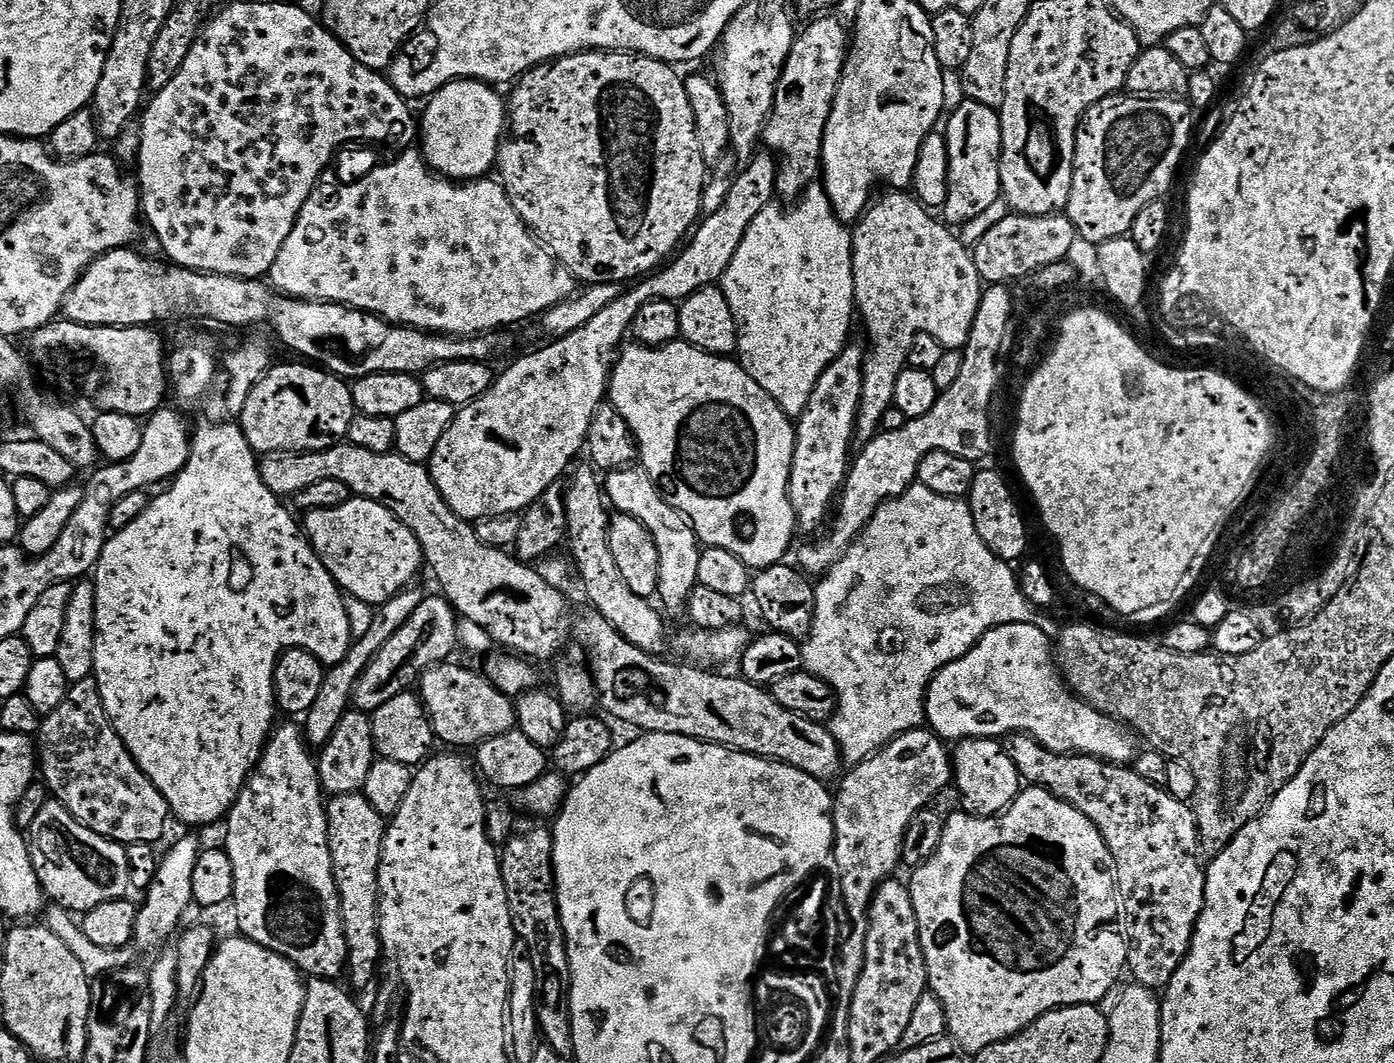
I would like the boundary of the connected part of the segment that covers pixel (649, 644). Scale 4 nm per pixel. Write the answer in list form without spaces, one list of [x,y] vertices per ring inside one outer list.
[[[591,467],[578,468],[575,469],[577,472],[572,485],[564,492],[568,527],[566,548],[572,551],[572,560],[576,563],[584,596],[596,607],[593,609],[598,615],[606,618],[606,622],[610,622],[614,630],[618,630],[622,638],[626,638],[626,642],[638,646],[638,650],[646,654],[659,657],[664,648],[665,617],[651,599],[634,594],[634,590],[626,586],[626,578],[622,578],[622,570],[618,570],[618,561],[614,559],[614,550],[610,550],[610,508],[606,503],[606,493],[601,481],[596,481],[597,473]]]

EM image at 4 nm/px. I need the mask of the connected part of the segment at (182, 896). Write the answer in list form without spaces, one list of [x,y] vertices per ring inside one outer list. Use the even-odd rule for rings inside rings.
[[[184,836],[172,844],[172,849],[163,853],[158,874],[148,891],[143,893],[144,905],[139,905],[136,913],[135,943],[164,944],[177,935],[181,927],[180,919],[188,912],[188,907],[193,907],[192,891],[194,890],[194,866],[198,862],[202,851],[202,843],[196,836]]]

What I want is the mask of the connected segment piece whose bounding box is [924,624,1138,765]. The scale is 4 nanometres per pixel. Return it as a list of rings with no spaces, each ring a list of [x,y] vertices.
[[[1007,624],[990,630],[965,656],[950,662],[930,682],[924,696],[926,724],[945,742],[969,738],[1004,738],[1013,732],[1032,736],[1046,750],[1078,756],[1099,756],[1113,764],[1127,765],[1138,751],[1137,737],[1121,721],[1085,704],[1064,682],[1054,659],[1054,644],[1038,626]]]

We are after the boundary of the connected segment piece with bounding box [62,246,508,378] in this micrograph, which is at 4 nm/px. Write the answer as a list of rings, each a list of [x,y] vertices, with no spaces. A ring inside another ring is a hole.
[[[135,247],[119,248],[118,250],[110,250],[106,254],[99,256],[89,268],[84,271],[82,278],[70,290],[70,294],[64,300],[62,309],[63,315],[69,320],[85,324],[86,326],[110,326],[111,328],[129,328],[130,326],[145,326],[159,325],[159,320],[166,320],[170,316],[178,316],[184,314],[186,316],[201,316],[204,320],[213,320],[216,324],[225,324],[228,328],[248,328],[251,324],[269,324],[276,331],[276,336],[288,348],[293,348],[297,352],[297,357],[303,358],[305,361],[311,362],[313,365],[319,366],[334,376],[341,378],[355,378],[358,376],[369,376],[370,374],[378,374],[379,372],[407,372],[409,374],[422,374],[427,368],[433,368],[436,364],[445,364],[446,362],[454,362],[455,360],[483,360],[491,361],[491,356],[495,352],[500,352],[507,346],[508,340],[499,331],[490,332],[482,336],[465,336],[457,338],[455,336],[441,336],[434,332],[422,332],[419,328],[406,328],[403,324],[389,324],[387,320],[381,320],[379,316],[371,316],[369,312],[357,312],[350,310],[344,304],[321,304],[318,300],[294,300],[290,296],[283,295],[273,290],[263,279],[258,280],[243,280],[237,276],[219,276],[218,274],[210,274],[209,272],[195,272],[189,268],[178,268],[169,266],[167,263],[159,264],[156,260],[147,260],[144,256],[139,256],[135,252]]]

